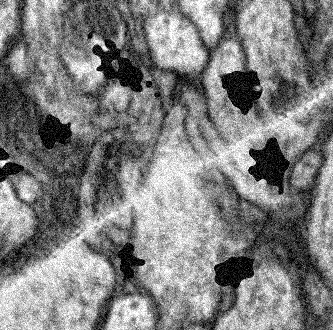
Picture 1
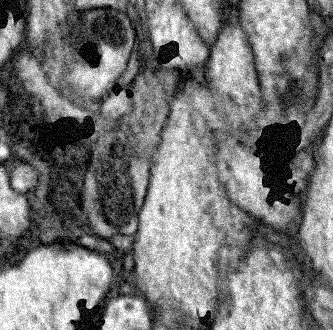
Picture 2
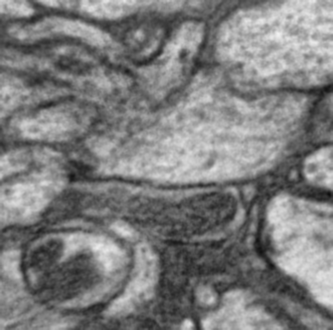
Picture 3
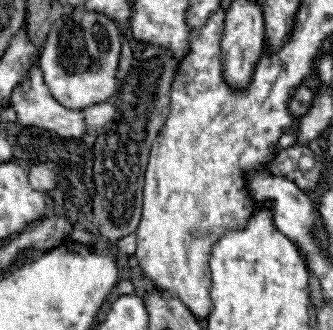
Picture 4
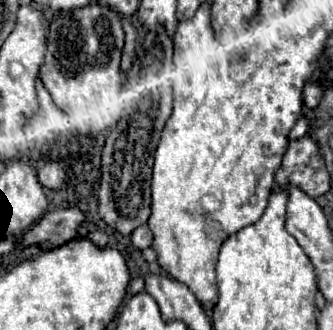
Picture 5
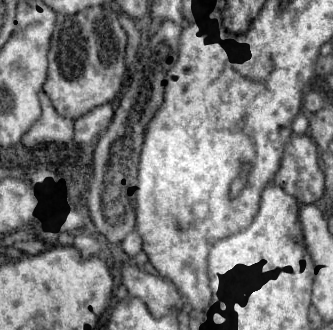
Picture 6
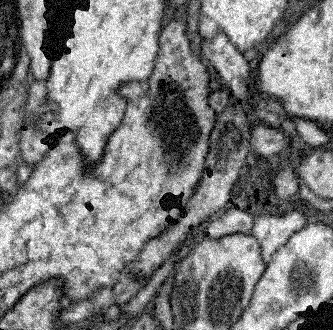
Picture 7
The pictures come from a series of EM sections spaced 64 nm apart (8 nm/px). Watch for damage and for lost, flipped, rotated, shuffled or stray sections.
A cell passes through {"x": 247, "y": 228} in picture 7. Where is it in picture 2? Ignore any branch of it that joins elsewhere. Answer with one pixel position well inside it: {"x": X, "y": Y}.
{"x": 117, "y": 103}

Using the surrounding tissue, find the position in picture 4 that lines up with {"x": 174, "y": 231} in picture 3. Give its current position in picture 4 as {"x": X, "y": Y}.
{"x": 105, "y": 159}

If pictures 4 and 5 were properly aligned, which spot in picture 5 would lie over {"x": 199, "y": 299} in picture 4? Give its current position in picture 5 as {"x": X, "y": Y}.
{"x": 206, "y": 292}

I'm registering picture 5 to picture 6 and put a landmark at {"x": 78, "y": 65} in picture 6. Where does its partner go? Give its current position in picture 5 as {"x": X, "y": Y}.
{"x": 76, "y": 67}

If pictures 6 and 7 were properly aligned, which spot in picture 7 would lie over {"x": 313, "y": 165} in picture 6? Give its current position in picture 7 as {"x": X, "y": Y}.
{"x": 27, "y": 121}

